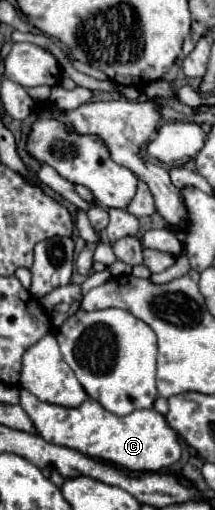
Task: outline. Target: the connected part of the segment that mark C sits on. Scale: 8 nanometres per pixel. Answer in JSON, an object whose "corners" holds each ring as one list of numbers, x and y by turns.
{"corners":[[19,390,21,408,29,414,37,434,43,440,59,446,73,448,85,456,109,460,127,470,163,470,181,458,181,446,177,434,167,424,165,416,155,410,135,410,127,416,115,416,107,412,97,400,85,400,79,408,65,408,39,402,29,390]]}

